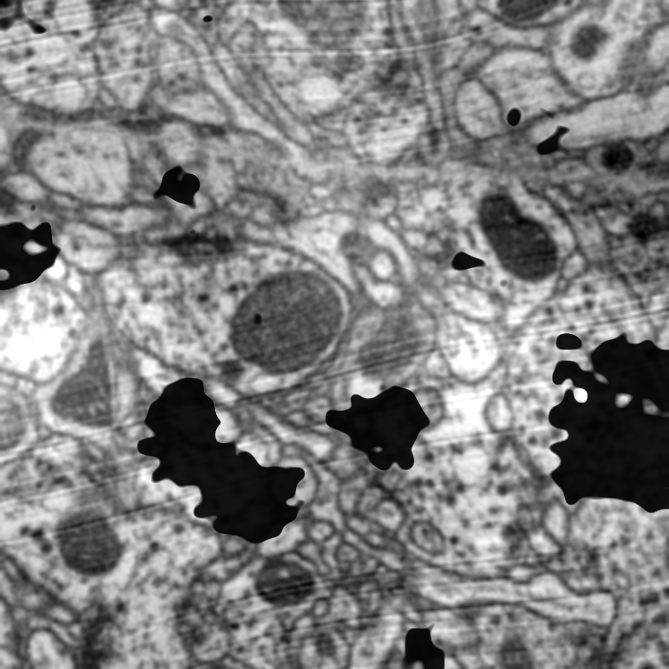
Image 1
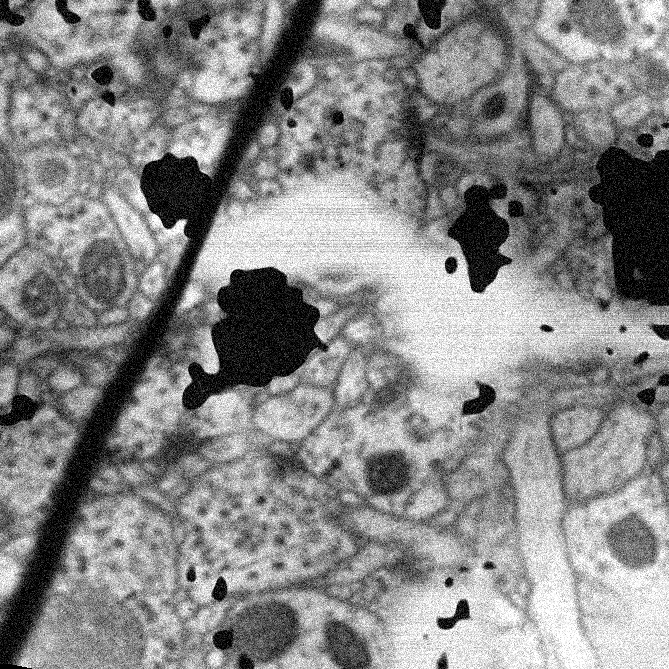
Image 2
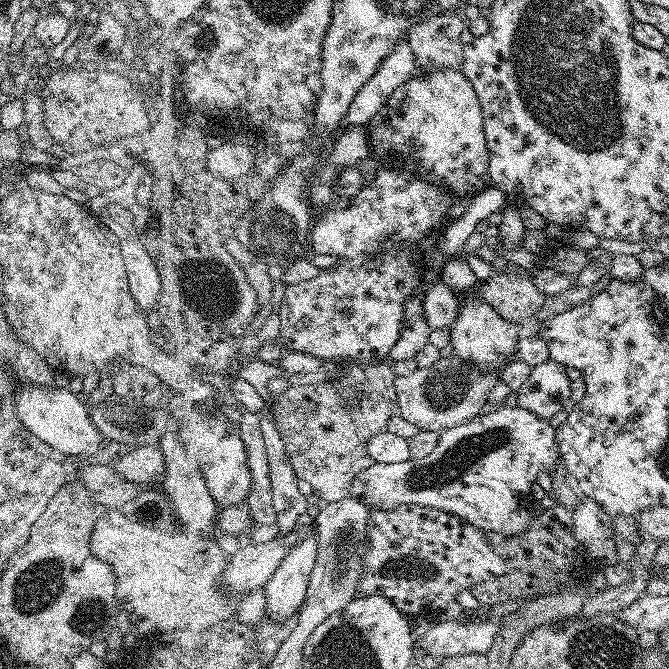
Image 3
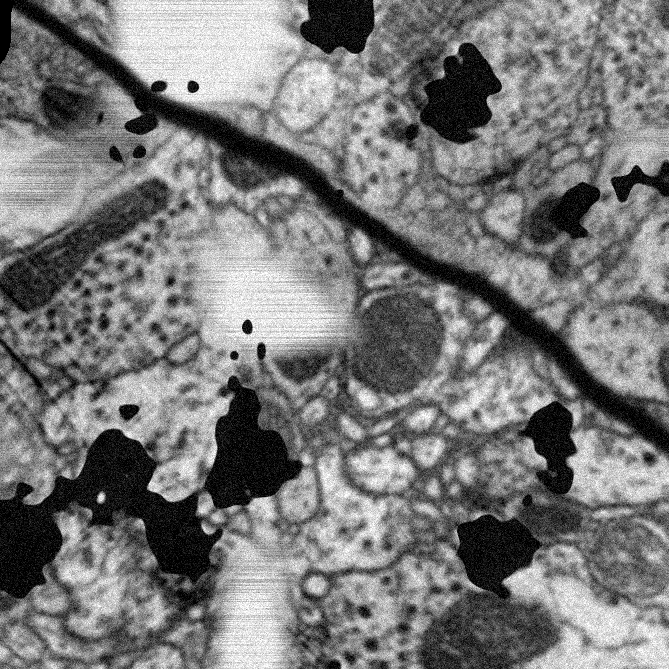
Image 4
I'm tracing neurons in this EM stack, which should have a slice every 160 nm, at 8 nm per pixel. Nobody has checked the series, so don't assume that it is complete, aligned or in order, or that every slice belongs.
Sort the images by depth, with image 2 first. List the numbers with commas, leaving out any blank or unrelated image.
2, 1, 4, 3

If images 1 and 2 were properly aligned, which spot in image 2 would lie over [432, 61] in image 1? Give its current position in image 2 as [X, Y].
[631, 388]

